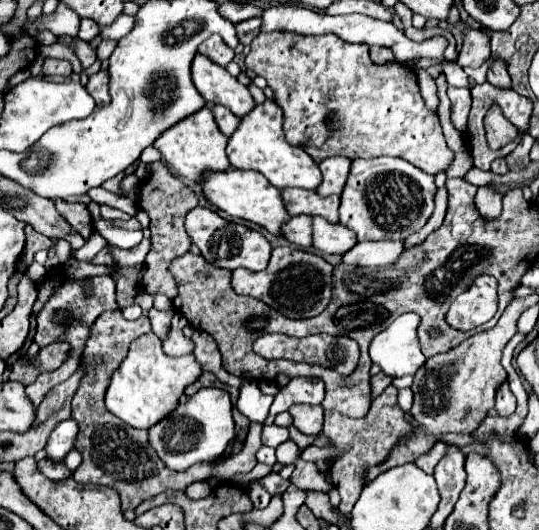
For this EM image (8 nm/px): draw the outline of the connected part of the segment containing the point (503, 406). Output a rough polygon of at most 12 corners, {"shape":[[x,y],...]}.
{"shape":[[508,381],[500,383],[496,391],[498,415],[514,413],[516,397]]}

